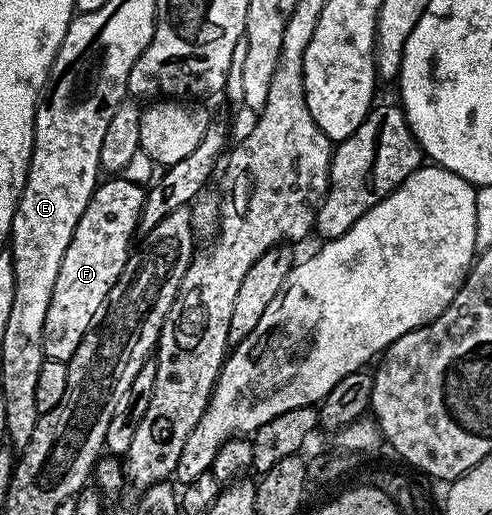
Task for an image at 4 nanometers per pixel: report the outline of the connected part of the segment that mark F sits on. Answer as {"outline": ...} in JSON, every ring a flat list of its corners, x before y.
{"outline":[[123,178,102,179,98,183,97,189,91,194,91,198,87,202,87,210,83,210,83,214,75,226,75,234,71,234,71,246,67,246,67,254,63,254,63,262,59,262,59,275,55,277,55,290,51,290,51,306,47,306,47,322,43,322,43,350,45,351,46,360,63,360,67,362,73,357,75,350,79,350,79,342,83,342,83,338,89,333,89,329,93,327,95,321,98,319,99,313,106,307,109,291,117,285,117,280,121,277,125,269,125,263,129,261,131,255,129,243,132,242,133,236,136,237,138,235,137,223,143,210,145,194,146,189,142,185,135,182,127,182]]}

